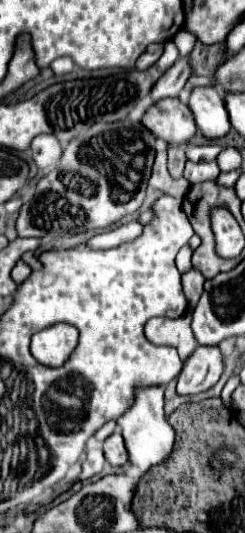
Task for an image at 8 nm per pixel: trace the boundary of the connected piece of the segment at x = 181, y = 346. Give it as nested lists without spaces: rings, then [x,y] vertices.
[[[191,309],[179,319],[151,319],[145,325],[145,335],[155,345],[159,345],[161,341],[171,341],[183,361],[197,347],[189,323],[191,323]]]

